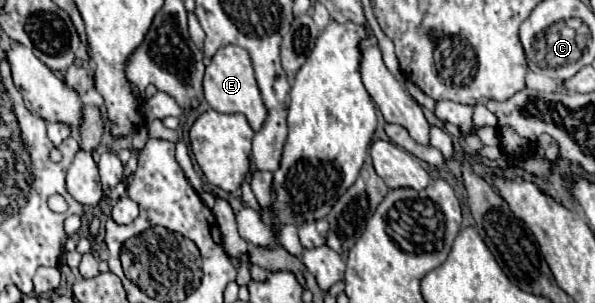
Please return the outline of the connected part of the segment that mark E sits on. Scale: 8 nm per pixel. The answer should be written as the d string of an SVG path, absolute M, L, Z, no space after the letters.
M227 45L215 53L211 63L207 65L205 77L203 77L203 91L205 101L217 111L217 113L243 113L251 125L253 131L259 131L267 121L267 107L263 103L261 91L257 87L255 71L249 53L243 47Z

